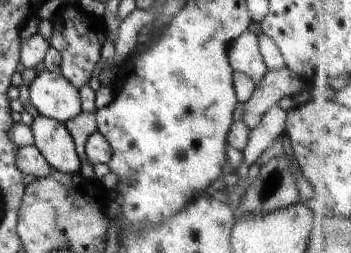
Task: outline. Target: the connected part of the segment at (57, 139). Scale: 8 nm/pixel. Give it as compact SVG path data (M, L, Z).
M39 114L33 118L30 128L34 135L34 145L53 170L80 173L80 157L74 139L64 123Z

